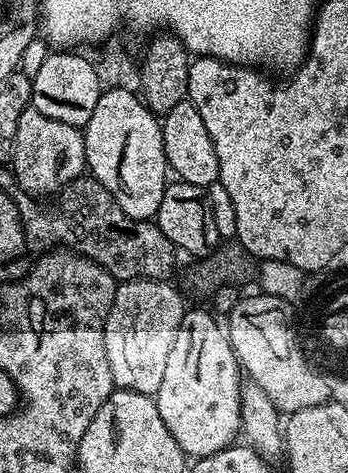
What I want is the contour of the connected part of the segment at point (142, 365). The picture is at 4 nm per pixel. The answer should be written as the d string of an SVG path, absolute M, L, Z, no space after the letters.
M136 278L118 285L105 325L107 364L111 366L114 387L153 396L159 384L163 384L171 340L175 340L175 332L187 309L187 303L181 299L182 291L177 291L171 283L155 278Z

